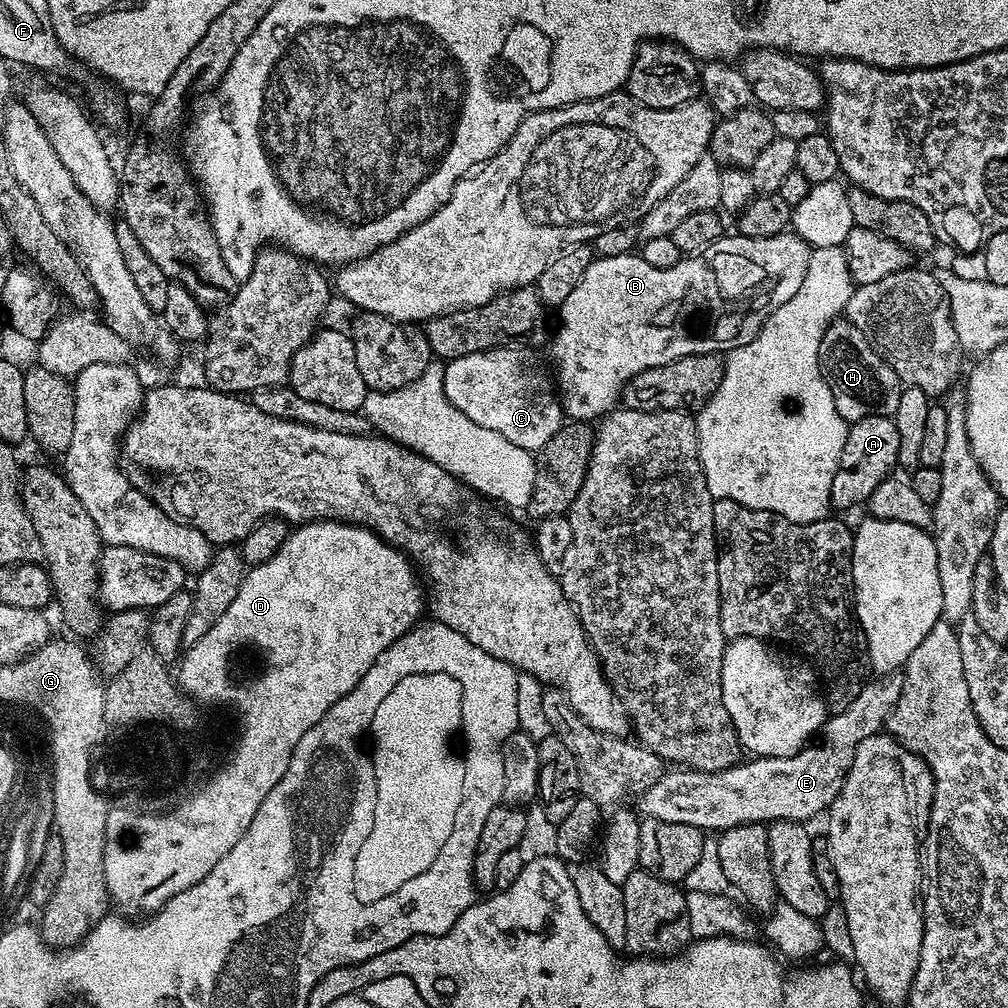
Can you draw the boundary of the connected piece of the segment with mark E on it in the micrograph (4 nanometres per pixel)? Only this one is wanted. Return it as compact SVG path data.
M880 674L869 679L858 694L858 698L854 698L854 702L846 706L846 710L829 715L814 742L809 743L807 748L803 748L793 756L752 758L749 759L749 764L741 762L722 772L665 771L664 776L658 778L654 786L650 786L650 790L639 796L639 815L649 820L682 822L686 826L694 826L701 830L709 830L708 828L723 830L739 824L767 825L773 820L809 822L808 820L814 819L819 812L820 815L827 813L832 807L842 790L842 782L846 782L846 774L854 762L854 754L858 746L862 746L866 738L877 735L887 725L889 716L896 711L896 703L902 694L903 685L904 678L900 674Z

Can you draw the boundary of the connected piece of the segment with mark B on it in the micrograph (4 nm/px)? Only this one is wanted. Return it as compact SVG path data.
M789 230L779 232L777 236L771 236L770 238L750 238L739 234L733 234L733 236L724 234L719 239L713 239L707 246L701 247L695 255L685 255L677 264L666 270L658 270L654 266L650 266L650 262L643 260L639 254L615 256L614 258L606 258L605 256L593 258L590 266L586 266L586 274L582 274L578 286L574 286L574 291L566 297L566 302L560 304L558 309L560 325L557 328L555 325L554 335L550 340L552 360L556 363L554 380L558 385L558 399L563 407L565 417L576 422L592 422L592 419L595 421L597 418L613 411L621 399L625 382L634 378L634 374L638 374L642 370L650 370L654 366L666 366L670 362L694 354L710 354L711 352L727 354L733 348L746 346L746 342L750 342L750 338L754 338L754 334L758 334L758 330L764 325L769 314L778 310L778 306L782 306L782 302L790 302L790 298L794 298L794 294L798 292L803 279L806 278L811 249L811 245L807 244L795 232Z

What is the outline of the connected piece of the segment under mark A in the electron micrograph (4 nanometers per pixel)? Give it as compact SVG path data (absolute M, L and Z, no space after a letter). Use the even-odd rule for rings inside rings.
M871 416L862 418L858 423L851 425L848 430L848 441L840 459L840 471L834 474L834 482L830 486L830 504L836 508L856 508L867 505L870 494L878 487L878 482L888 479L893 475L898 464L898 430L896 422L890 416Z

